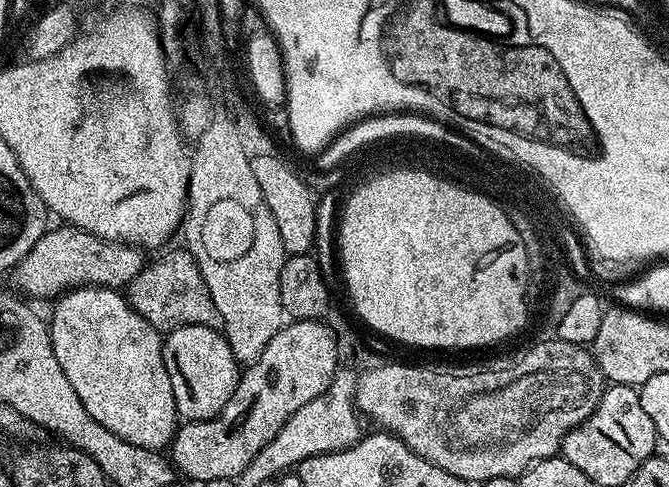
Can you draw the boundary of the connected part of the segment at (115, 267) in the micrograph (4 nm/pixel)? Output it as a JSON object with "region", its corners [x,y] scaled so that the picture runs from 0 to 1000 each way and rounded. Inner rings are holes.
{"region":[[[106,464],[88,466],[73,466],[21,552],[24,583],[37,610],[55,608],[60,616],[76,618],[109,591],[127,587],[185,595],[217,550],[217,520],[208,509],[194,501],[170,501],[164,493],[154,493]]]}

